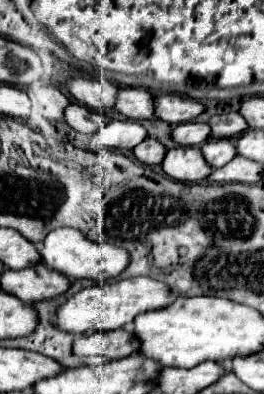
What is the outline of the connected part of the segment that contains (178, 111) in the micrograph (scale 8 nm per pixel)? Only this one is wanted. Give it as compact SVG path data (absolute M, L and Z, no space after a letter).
M165 94L157 98L155 116L169 122L169 124L185 124L191 120L197 120L205 112L205 106L193 98L177 96L177 94Z

